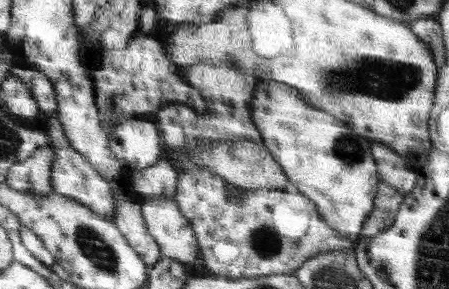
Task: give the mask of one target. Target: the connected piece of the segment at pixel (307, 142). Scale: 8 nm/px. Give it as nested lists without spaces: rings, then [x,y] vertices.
[[[259,78],[251,102],[251,119],[261,133],[262,144],[271,151],[273,158],[285,170],[290,184],[288,188],[316,202],[324,220],[329,222],[337,235],[349,237],[351,241],[357,242],[363,236],[364,222],[374,208],[380,182],[379,168],[376,166],[376,159],[373,158],[371,142],[332,114],[306,103],[298,93],[299,91],[292,86]]]

